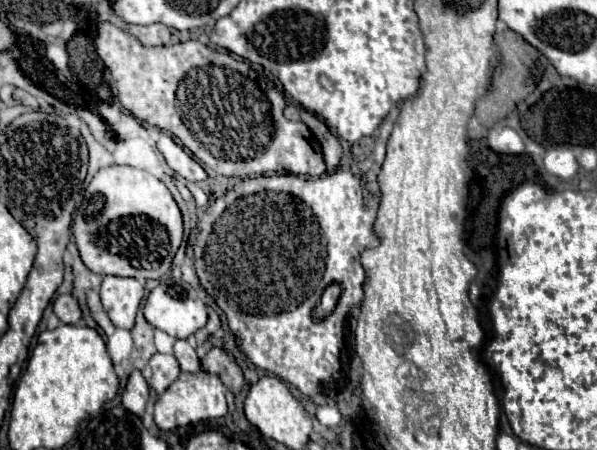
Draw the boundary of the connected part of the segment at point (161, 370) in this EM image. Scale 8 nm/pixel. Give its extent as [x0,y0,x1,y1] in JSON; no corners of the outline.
[150,353,180,395]

